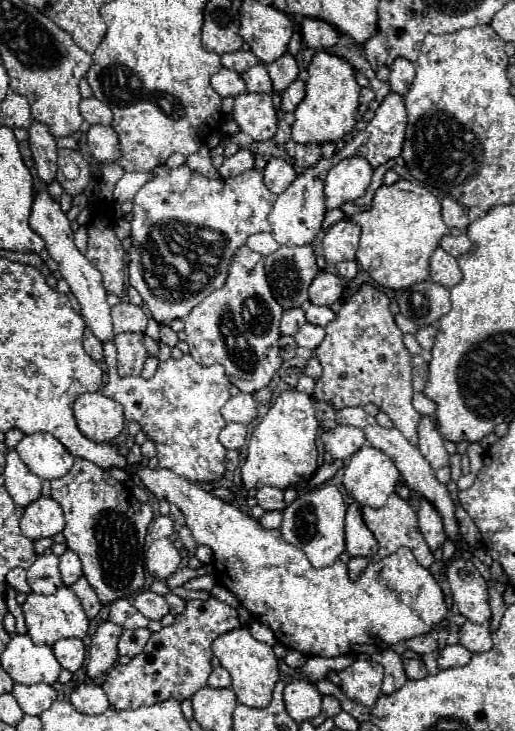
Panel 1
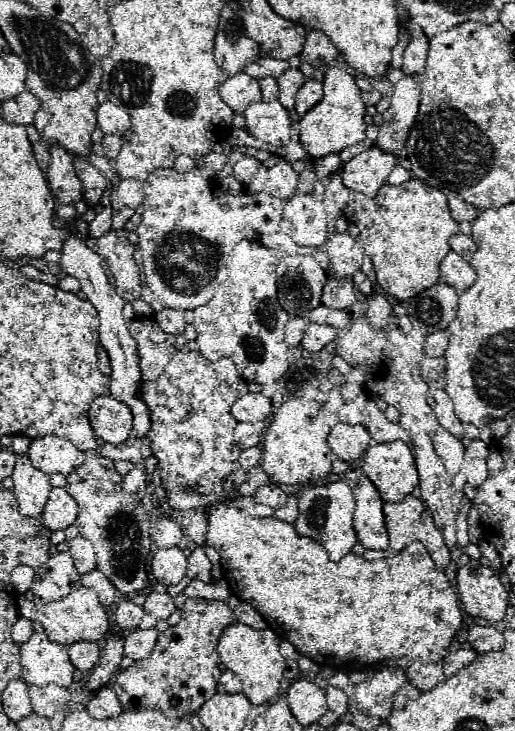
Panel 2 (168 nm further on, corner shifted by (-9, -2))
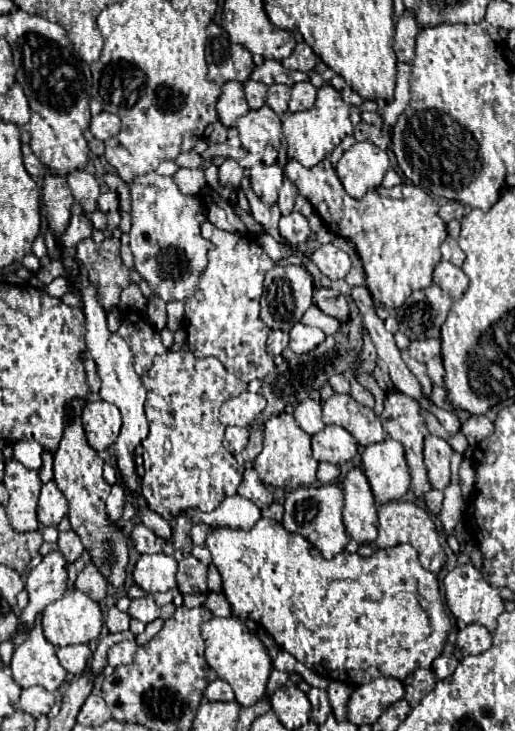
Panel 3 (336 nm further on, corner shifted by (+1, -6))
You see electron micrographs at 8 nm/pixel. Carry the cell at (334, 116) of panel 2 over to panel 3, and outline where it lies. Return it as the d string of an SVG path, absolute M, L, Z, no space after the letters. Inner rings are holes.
M324 83L318 89L318 99L312 109L290 113L284 119L284 135L286 135L286 143L288 143L288 155L292 159L296 159L298 163L302 163L304 167L314 167L322 159L330 157L332 149L336 145L340 145L340 141L346 135L352 135L352 133L354 133L354 125L350 123L350 105L328 83Z

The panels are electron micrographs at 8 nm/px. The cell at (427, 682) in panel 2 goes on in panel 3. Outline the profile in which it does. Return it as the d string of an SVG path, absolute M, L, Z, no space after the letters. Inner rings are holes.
M416 669L402 683L404 683L404 689L406 689L404 699L414 707L436 685L436 677L434 677L432 669Z

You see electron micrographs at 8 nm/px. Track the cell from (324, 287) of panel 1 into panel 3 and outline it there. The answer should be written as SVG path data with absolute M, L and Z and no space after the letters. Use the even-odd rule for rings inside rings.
M316 287L314 303L328 315L336 317L340 323L348 321L348 303L346 297L340 291L334 291L330 287Z

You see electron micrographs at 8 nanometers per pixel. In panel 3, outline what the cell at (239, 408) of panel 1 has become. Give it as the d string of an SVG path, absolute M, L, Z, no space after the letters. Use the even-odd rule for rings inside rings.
M244 391L238 397L228 399L220 407L220 419L224 425L236 425L236 427L250 427L254 419L264 411L266 399L262 395L254 395Z

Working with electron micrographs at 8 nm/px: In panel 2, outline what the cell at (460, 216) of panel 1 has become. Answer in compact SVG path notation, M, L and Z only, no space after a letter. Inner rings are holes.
M454 197L450 201L450 215L452 215L452 219L456 223L464 223L464 221L470 221L472 223L480 215L480 211L476 207L468 205L462 197Z

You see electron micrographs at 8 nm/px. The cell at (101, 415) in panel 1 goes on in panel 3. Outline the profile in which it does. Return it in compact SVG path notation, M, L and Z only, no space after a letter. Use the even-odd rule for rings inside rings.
M102 399L88 401L82 409L82 425L90 447L106 451L120 433L120 411Z

